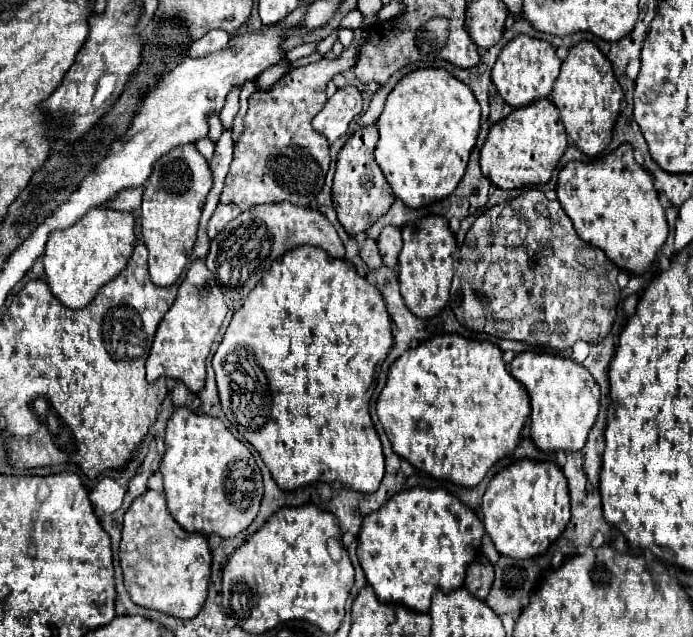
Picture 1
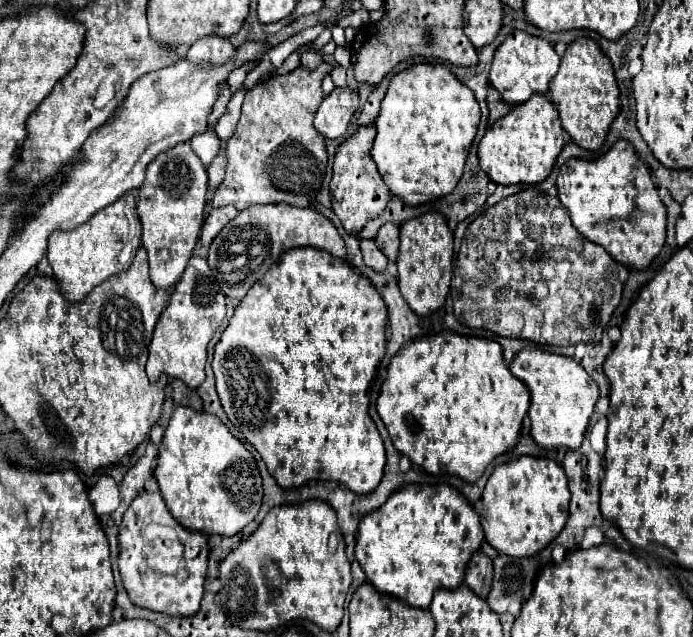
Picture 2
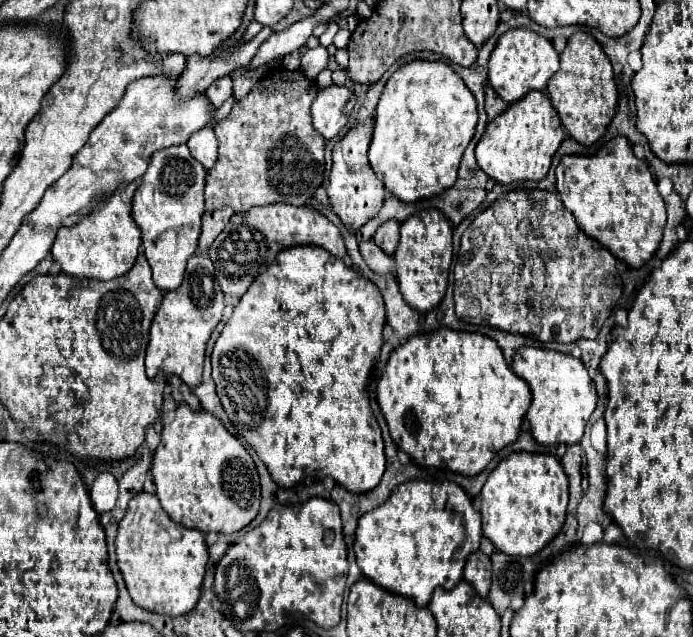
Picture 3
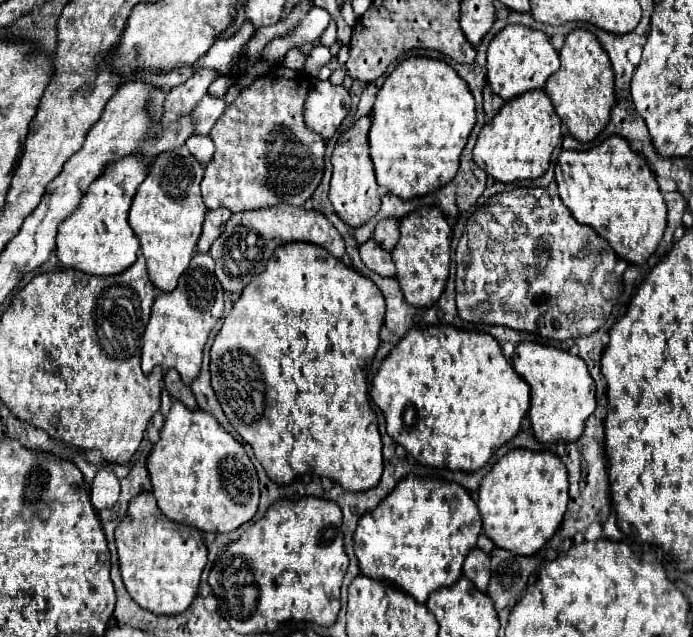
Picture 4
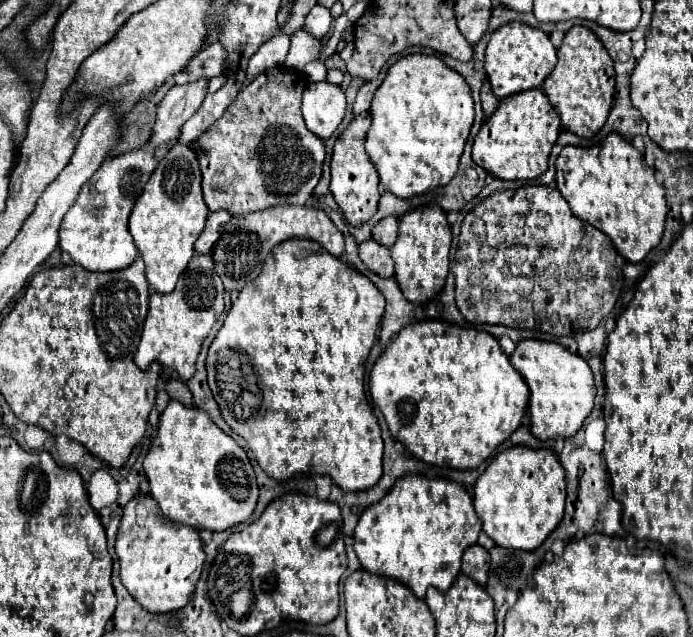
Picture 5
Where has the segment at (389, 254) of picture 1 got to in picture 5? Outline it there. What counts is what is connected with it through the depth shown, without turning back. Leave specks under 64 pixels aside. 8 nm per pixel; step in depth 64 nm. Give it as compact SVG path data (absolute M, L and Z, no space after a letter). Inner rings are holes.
M388 216L384 220L380 220L378 224L374 224L372 228L372 238L382 244L382 246L392 246L398 238L398 218L394 216Z

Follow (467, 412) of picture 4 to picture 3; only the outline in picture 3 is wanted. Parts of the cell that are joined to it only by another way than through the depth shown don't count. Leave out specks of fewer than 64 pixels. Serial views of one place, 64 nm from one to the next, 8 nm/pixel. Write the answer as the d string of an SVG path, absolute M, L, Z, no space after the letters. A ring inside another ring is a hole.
M440 328L410 336L388 358L376 386L376 402L386 418L392 440L420 466L444 468L464 476L480 474L498 450L512 444L530 404L530 388L506 364L500 346L478 332Z

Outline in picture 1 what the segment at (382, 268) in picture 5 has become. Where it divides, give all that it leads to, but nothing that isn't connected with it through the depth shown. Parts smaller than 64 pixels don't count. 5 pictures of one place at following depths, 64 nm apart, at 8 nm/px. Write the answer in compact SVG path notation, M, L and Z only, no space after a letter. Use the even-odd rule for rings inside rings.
M370 238L362 240L360 256L362 256L362 260L364 260L370 268L382 268L382 266L384 266L384 262L380 260L380 252L378 252L378 248L376 248L376 240L370 240Z

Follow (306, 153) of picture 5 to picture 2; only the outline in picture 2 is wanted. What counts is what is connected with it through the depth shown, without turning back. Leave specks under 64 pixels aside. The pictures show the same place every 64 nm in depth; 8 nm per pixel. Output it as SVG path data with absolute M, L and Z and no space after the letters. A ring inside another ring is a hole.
M326 62L314 72L298 66L288 74L258 82L246 92L242 118L224 144L226 176L214 188L210 208L232 204L236 210L246 210L254 204L274 202L308 206L314 200L326 172L326 138L316 132L312 120L324 98L320 82L330 70L332 66Z

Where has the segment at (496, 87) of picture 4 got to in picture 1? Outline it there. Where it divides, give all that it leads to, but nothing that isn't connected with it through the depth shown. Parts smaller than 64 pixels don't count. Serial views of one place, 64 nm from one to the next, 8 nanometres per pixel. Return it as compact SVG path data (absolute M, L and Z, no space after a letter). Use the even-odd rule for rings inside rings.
M526 34L514 36L500 52L494 68L492 68L492 82L498 90L498 94L512 106L520 108L526 106L538 98L548 98L552 92L552 84L558 78L560 72L560 58L556 56L556 50L546 40L530 38Z

